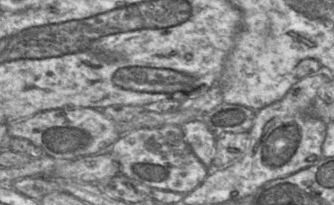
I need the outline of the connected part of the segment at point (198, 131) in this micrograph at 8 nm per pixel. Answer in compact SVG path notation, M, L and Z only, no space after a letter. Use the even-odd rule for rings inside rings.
M200 119L186 122L181 128L185 141L189 144L197 158L209 169L209 171L214 169L212 168L212 161L216 151L216 136Z

